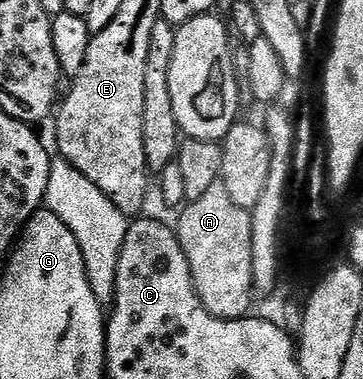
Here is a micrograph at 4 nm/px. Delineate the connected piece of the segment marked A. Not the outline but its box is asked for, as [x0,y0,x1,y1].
[174,180,254,321]

